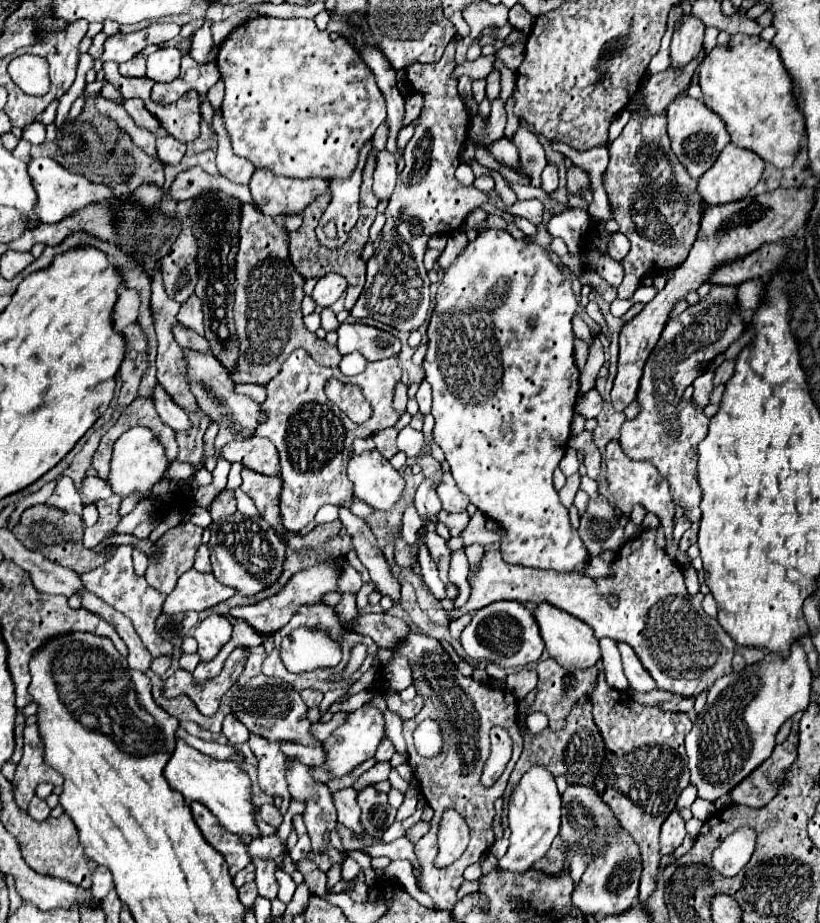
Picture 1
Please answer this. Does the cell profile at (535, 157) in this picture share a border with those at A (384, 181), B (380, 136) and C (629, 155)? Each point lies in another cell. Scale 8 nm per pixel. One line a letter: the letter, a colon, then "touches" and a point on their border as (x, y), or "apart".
A: apart
B: apart
C: apart

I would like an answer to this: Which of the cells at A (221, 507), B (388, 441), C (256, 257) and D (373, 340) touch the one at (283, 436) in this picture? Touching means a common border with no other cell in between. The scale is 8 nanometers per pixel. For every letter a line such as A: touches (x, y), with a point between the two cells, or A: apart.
A: apart
B: touches (381, 429)
C: touches (309, 355)
D: touches (382, 359)

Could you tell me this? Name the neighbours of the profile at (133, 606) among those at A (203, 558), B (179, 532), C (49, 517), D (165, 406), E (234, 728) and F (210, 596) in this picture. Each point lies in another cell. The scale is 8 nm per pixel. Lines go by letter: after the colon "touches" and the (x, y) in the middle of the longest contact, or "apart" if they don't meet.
A: apart
B: touches (153, 587)
C: touches (102, 563)
D: apart
E: apart
F: touches (162, 603)

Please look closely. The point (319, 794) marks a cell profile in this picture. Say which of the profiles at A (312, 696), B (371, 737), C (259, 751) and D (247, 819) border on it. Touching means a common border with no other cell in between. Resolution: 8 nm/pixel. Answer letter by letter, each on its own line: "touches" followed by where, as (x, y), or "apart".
A: apart
B: touches (314, 779)
C: touches (285, 779)
D: apart

